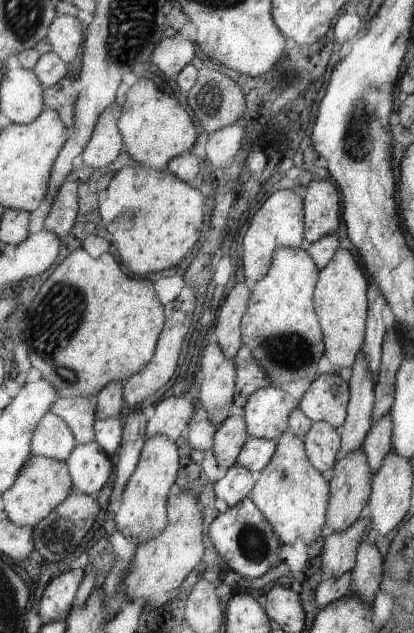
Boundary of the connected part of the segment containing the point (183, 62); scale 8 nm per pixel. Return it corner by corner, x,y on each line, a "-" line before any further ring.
179,37
163,39
157,45
157,51
151,59
151,63
169,79
177,79
179,73
183,73
185,67
193,61
197,49
195,49
195,39
183,41

